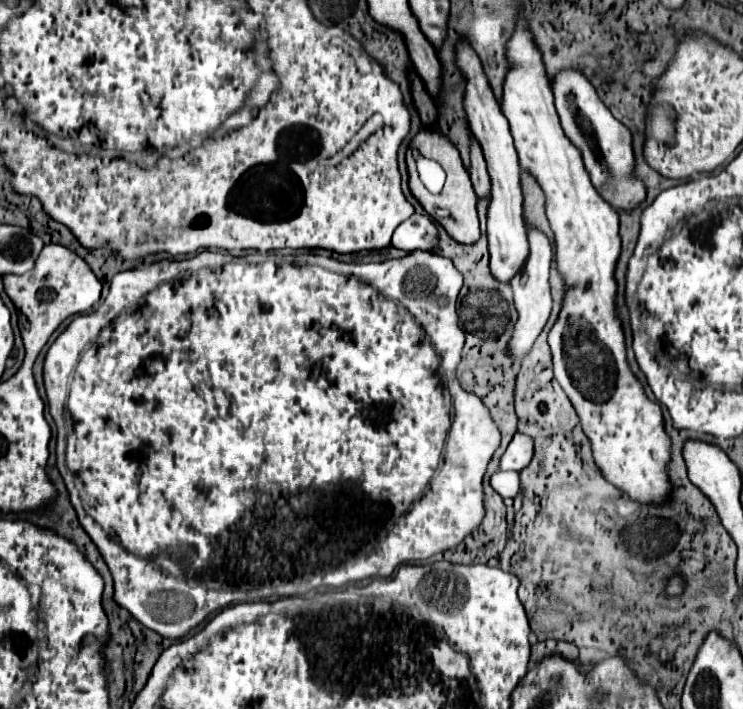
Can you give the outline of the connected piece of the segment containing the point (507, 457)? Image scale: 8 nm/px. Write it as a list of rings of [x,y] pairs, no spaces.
[[[516,434],[500,458],[500,470],[520,472],[522,468],[526,468],[526,464],[530,464],[532,454],[534,454],[532,440],[524,434]]]

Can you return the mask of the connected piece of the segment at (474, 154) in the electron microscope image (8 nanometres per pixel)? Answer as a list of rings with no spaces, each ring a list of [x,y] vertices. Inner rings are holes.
[[[472,140],[472,152],[470,152],[470,160],[472,160],[472,168],[470,168],[470,178],[472,178],[472,186],[478,198],[490,198],[490,188],[492,188],[492,180],[490,174],[486,170],[486,160],[482,156],[482,148],[476,140]]]

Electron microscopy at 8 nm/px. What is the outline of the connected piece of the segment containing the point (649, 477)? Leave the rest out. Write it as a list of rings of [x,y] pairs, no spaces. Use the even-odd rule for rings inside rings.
[[[522,22],[516,28],[512,40],[508,42],[508,60],[512,68],[504,82],[502,112],[510,122],[510,132],[514,138],[514,146],[518,150],[520,166],[530,174],[534,174],[534,178],[540,182],[542,190],[546,192],[546,216],[556,236],[556,262],[558,262],[558,270],[562,272],[568,284],[562,312],[548,334],[548,344],[554,356],[554,376],[564,388],[564,392],[568,394],[570,402],[574,404],[582,420],[582,428],[592,442],[594,460],[602,470],[602,474],[606,476],[606,480],[618,486],[622,492],[626,492],[632,500],[638,502],[664,500],[664,496],[670,492],[670,482],[666,476],[666,464],[670,460],[670,438],[664,432],[660,406],[646,398],[642,384],[634,378],[634,374],[628,368],[624,334],[614,306],[614,296],[616,296],[614,266],[620,256],[618,214],[592,186],[578,148],[574,148],[574,144],[566,138],[560,126],[558,112],[554,108],[554,94],[548,84],[546,72],[542,68],[540,52],[532,36],[522,26]]]

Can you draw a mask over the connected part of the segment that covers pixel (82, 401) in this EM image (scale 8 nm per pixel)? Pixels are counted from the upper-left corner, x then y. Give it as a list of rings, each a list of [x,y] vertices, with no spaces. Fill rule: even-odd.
[[[414,250],[414,252],[410,252],[410,254],[408,254],[408,256],[404,256],[404,257],[402,257],[402,258],[392,258],[392,260],[384,260],[384,261],[382,261],[382,262],[372,262],[372,263],[366,263],[366,264],[359,264],[359,263],[354,263],[354,262],[350,262],[350,263],[346,263],[346,262],[341,262],[341,261],[339,261],[339,260],[337,260],[337,259],[334,259],[334,258],[332,258],[332,257],[326,257],[326,256],[322,256],[322,255],[317,255],[317,254],[314,254],[314,253],[311,253],[311,252],[308,252],[308,251],[304,251],[304,252],[300,252],[300,253],[289,253],[289,254],[284,254],[284,255],[280,255],[280,253],[271,253],[271,254],[269,254],[269,255],[267,255],[267,256],[264,256],[264,254],[258,254],[258,252],[256,252],[256,254],[248,254],[248,256],[242,256],[242,258],[234,258],[234,256],[222,256],[222,254],[214,254],[214,252],[200,252],[200,254],[198,254],[198,256],[194,256],[194,258],[188,258],[188,260],[182,260],[182,262],[166,262],[166,260],[164,260],[164,262],[158,262],[158,264],[152,264],[152,266],[142,266],[142,268],[136,268],[136,270],[126,270],[126,272],[118,272],[118,274],[116,274],[116,276],[114,276],[114,278],[112,278],[112,284],[110,284],[110,292],[108,292],[108,296],[106,296],[106,300],[104,300],[104,302],[102,302],[102,304],[100,304],[100,306],[98,306],[98,308],[96,308],[96,310],[92,310],[92,312],[90,312],[90,314],[82,314],[82,316],[76,316],[76,318],[74,318],[74,320],[72,320],[72,322],[70,322],[70,326],[68,326],[68,328],[66,328],[66,330],[64,330],[64,332],[62,332],[62,334],[60,334],[60,336],[58,336],[58,338],[56,338],[56,340],[54,340],[54,344],[52,344],[52,346],[50,346],[50,348],[48,348],[48,354],[46,354],[46,360],[44,360],[44,386],[46,386],[46,396],[48,396],[48,406],[50,406],[50,414],[52,414],[52,418],[54,418],[54,422],[56,422],[56,426],[58,426],[58,424],[60,424],[60,428],[62,428],[62,430],[64,430],[64,434],[60,434],[60,432],[62,432],[62,430],[60,430],[60,428],[58,428],[58,448],[56,448],[56,454],[58,454],[58,458],[56,458],[56,466],[58,466],[58,470],[60,470],[60,474],[62,474],[62,478],[64,478],[64,482],[66,482],[66,488],[68,488],[68,492],[70,492],[70,500],[72,500],[72,506],[74,506],[74,508],[76,508],[76,513],[77,513],[77,517],[78,517],[78,521],[79,521],[79,522],[80,522],[80,525],[81,525],[81,526],[82,526],[82,528],[84,528],[84,530],[85,530],[85,531],[86,531],[86,532],[88,532],[88,535],[89,535],[89,536],[90,536],[90,538],[91,538],[91,539],[92,539],[92,541],[93,541],[93,542],[94,542],[94,544],[96,544],[96,546],[98,546],[98,550],[100,550],[100,552],[102,552],[102,556],[104,556],[104,560],[106,560],[106,564],[108,564],[108,568],[110,568],[110,572],[112,572],[112,576],[114,576],[114,600],[116,600],[116,602],[118,602],[118,604],[120,604],[120,606],[122,606],[122,608],[126,608],[126,610],[128,610],[128,612],[130,612],[130,614],[132,614],[132,616],[134,616],[134,618],[136,618],[136,620],[138,620],[138,622],[142,622],[142,624],[144,624],[144,626],[146,626],[146,628],[150,628],[150,630],[154,630],[154,632],[158,632],[158,634],[162,634],[162,636],[166,636],[166,638],[178,638],[178,636],[184,636],[184,634],[186,634],[186,632],[190,632],[190,630],[192,630],[192,628],[194,628],[194,626],[196,626],[196,624],[200,624],[200,622],[202,622],[202,620],[204,620],[204,618],[206,618],[206,616],[208,616],[208,614],[212,614],[212,612],[216,612],[216,610],[222,610],[222,608],[224,608],[224,606],[230,606],[230,604],[238,604],[238,602],[260,602],[260,600],[266,600],[266,598],[270,598],[270,596],[304,596],[304,594],[308,594],[308,592],[312,592],[312,590],[314,590],[314,588],[318,588],[318,586],[322,586],[322,582],[324,582],[324,574],[326,574],[326,572],[328,572],[328,578],[326,578],[326,586],[332,586],[332,588],[340,588],[340,586],[344,586],[344,584],[348,584],[348,582],[356,582],[356,580],[364,580],[364,578],[374,578],[374,576],[390,576],[390,574],[392,574],[392,572],[394,572],[394,570],[396,570],[396,566],[400,566],[400,564],[404,564],[404,562],[410,562],[410,560],[426,560],[426,558],[430,558],[430,556],[434,556],[434,554],[438,554],[438,552],[444,552],[444,550],[450,550],[450,548],[456,548],[456,546],[458,546],[458,544],[460,544],[460,542],[462,542],[462,540],[464,540],[464,538],[466,538],[466,534],[470,534],[470,532],[472,532],[472,530],[474,530],[474,528],[476,528],[476,526],[478,526],[478,524],[480,524],[480,522],[482,522],[482,516],[484,516],[484,504],[482,504],[482,498],[484,498],[484,496],[482,496],[482,478],[484,478],[484,472],[482,472],[482,470],[486,470],[486,466],[488,466],[488,462],[490,462],[490,458],[492,458],[492,454],[494,454],[494,452],[496,452],[496,448],[498,448],[498,444],[500,444],[500,432],[498,432],[498,426],[496,426],[496,424],[494,424],[494,420],[492,420],[492,418],[490,418],[490,412],[488,412],[488,408],[486,408],[486,406],[484,406],[484,404],[482,404],[482,400],[478,400],[478,398],[476,398],[476,396],[474,396],[474,394],[466,394],[466,392],[464,392],[464,390],[462,390],[462,388],[460,388],[460,384],[458,384],[458,380],[456,380],[456,368],[458,368],[458,364],[460,364],[460,358],[462,358],[462,346],[464,346],[464,332],[462,332],[462,330],[460,330],[460,328],[458,328],[458,312],[457,312],[457,301],[458,301],[458,295],[459,295],[459,292],[460,292],[460,290],[461,290],[461,288],[462,288],[462,286],[463,286],[463,276],[462,276],[462,274],[460,274],[460,272],[458,272],[458,270],[456,270],[456,268],[455,268],[455,266],[454,266],[454,264],[453,264],[453,263],[452,263],[452,261],[451,261],[451,260],[450,260],[450,259],[448,259],[448,258],[444,258],[444,257],[442,257],[442,256],[440,256],[440,255],[438,255],[438,254],[432,254],[432,252],[424,252],[424,250]],[[442,381],[444,381],[444,382],[446,382],[446,386],[448,386],[448,392],[450,392],[450,396],[452,396],[452,404],[454,404],[454,420],[452,420],[452,428],[450,428],[450,434],[448,434],[448,414],[450,414],[450,404],[448,404],[448,402],[446,402],[446,396],[444,396],[444,388],[442,388]],[[368,534],[377,534],[377,536],[376,536],[376,539],[377,539],[377,546],[376,546],[376,550],[374,550],[374,552],[370,552],[370,554],[368,554]]]

